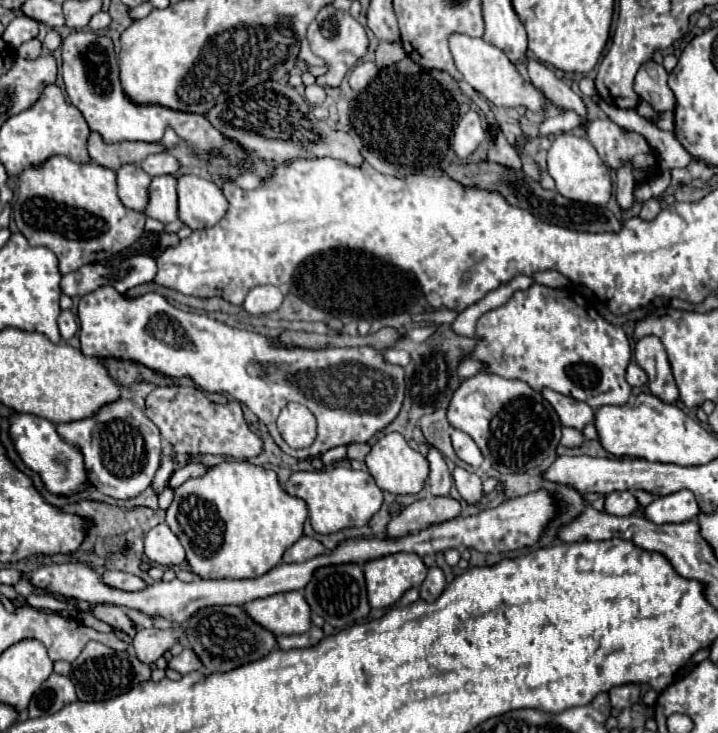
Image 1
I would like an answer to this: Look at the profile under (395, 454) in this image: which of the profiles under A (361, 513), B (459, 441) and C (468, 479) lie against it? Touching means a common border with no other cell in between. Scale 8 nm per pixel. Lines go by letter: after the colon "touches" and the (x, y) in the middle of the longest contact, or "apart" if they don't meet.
A: touches (374, 479)
B: apart
C: apart

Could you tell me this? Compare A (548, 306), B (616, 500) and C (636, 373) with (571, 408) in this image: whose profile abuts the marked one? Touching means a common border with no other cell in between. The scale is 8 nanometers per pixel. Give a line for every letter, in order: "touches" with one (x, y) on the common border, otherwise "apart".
A: touches (569, 396)
B: apart
C: apart

